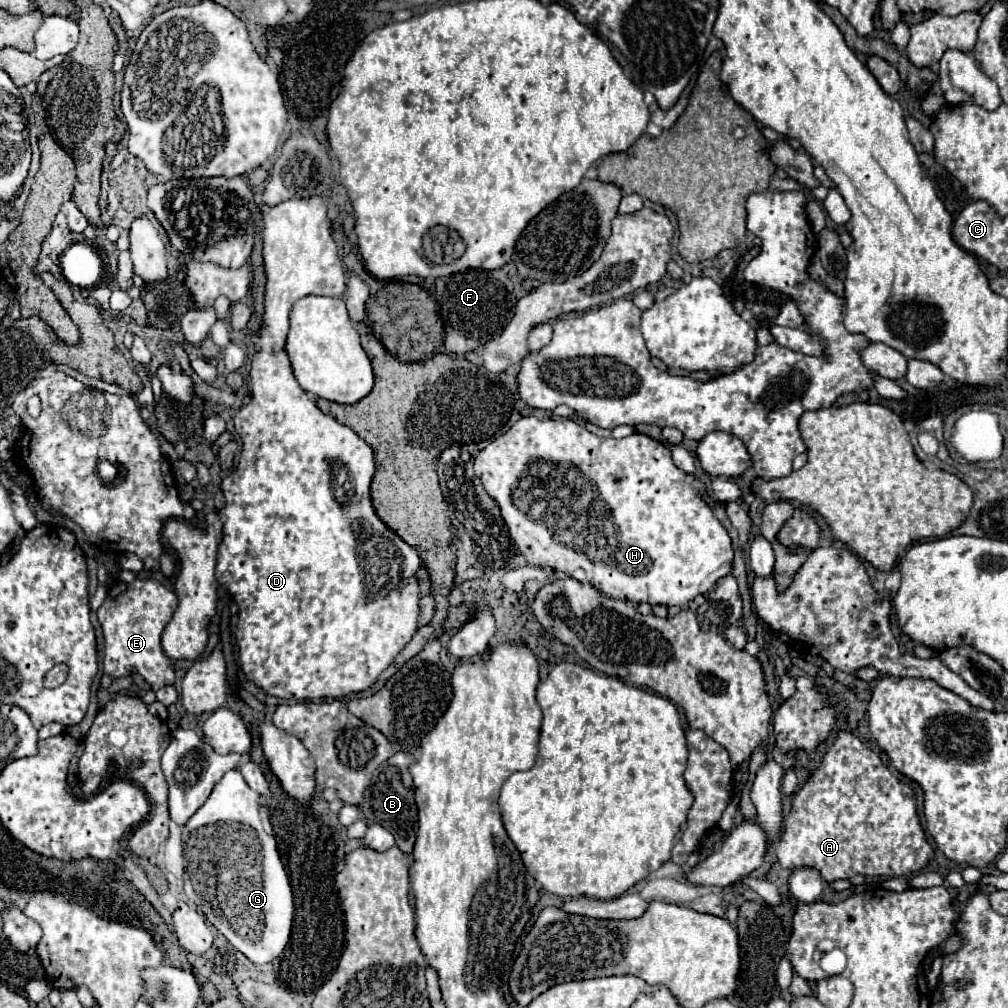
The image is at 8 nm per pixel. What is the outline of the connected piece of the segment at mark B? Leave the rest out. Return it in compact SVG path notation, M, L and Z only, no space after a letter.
M395 753L381 767L377 767L377 771L371 777L371 785L363 795L363 805L359 807L367 823L377 823L395 835L395 845L405 855L413 851L417 837L417 807L413 799L413 781L409 775L409 765L413 761L415 757L409 753Z

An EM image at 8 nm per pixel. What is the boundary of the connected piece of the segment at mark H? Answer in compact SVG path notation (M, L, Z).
M521 417L509 431L502 432L493 439L491 445L479 451L479 455L473 461L475 475L485 485L487 493L497 501L501 509L501 517L507 525L509 538L521 555L537 567L551 567L559 573L571 575L575 569L583 569L587 573L587 581L597 587L601 593L613 599L625 599L631 603L649 603L649 605L685 605L695 595L707 593L721 577L731 573L733 567L733 547L727 531L721 527L709 505L701 499L701 493L705 491L705 485L693 477L683 473L673 465L671 453L665 445L659 441L633 433L625 439L601 439L593 433L589 433L583 425L575 423L573 419L535 419L535 417Z

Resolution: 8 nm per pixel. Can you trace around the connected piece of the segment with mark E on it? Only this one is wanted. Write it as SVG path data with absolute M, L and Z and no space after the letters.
M135 579L133 583L117 583L115 587L111 587L107 599L97 609L97 617L105 637L103 673L113 679L139 673L153 687L153 691L173 685L175 671L171 659L163 653L161 633L171 621L175 607L175 593L155 579Z

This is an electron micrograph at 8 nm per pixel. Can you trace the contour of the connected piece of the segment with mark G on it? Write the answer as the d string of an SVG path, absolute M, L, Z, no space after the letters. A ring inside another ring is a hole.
M239 769L223 775L213 787L209 799L195 811L195 815L183 827L183 855L187 859L185 869L185 895L193 901L211 925L227 937L227 941L241 951L249 961L257 965L279 961L291 935L293 923L293 893L289 877L277 853L277 843L269 827L269 813L261 805L261 795L251 791Z

